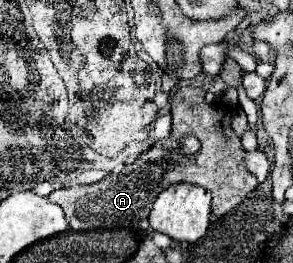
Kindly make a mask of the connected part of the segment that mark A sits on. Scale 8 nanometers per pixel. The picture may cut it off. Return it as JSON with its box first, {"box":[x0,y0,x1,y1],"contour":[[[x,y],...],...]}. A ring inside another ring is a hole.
{"box":[49,86,257,230],"contour":[[[183,86],[173,94],[173,130],[169,134],[169,138],[159,140],[151,146],[151,150],[139,154],[139,158],[125,166],[119,174],[109,174],[103,180],[95,182],[95,184],[87,184],[87,186],[65,186],[59,190],[53,190],[49,194],[49,200],[59,204],[67,216],[69,228],[71,230],[97,230],[97,228],[129,228],[135,226],[137,222],[145,220],[149,216],[149,210],[155,202],[155,198],[159,196],[159,192],[171,184],[179,184],[179,182],[191,182],[191,184],[199,184],[203,188],[207,188],[213,194],[213,216],[221,218],[227,212],[231,212],[251,190],[257,188],[257,178],[245,170],[243,166],[243,146],[241,140],[237,138],[237,134],[231,128],[231,112],[223,106],[207,106],[205,104],[205,90],[203,88],[195,88],[195,86]],[[185,134],[195,134],[201,140],[201,152],[195,156],[183,156],[179,152],[179,140]]]}

